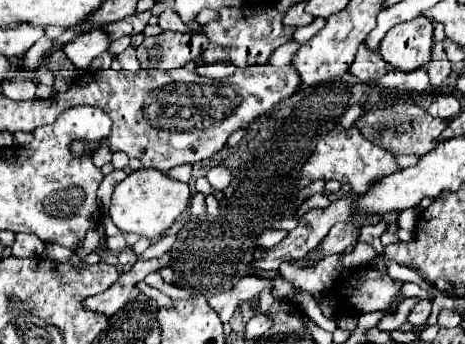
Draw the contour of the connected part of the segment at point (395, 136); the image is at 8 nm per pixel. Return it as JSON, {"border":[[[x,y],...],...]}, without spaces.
{"border":[[[395,103],[387,109],[373,109],[355,121],[355,127],[359,129],[359,133],[365,139],[369,139],[371,143],[391,151],[393,155],[411,155],[413,153],[419,157],[437,147],[435,141],[443,133],[445,125],[447,125],[447,121],[431,119],[431,115],[427,111],[423,111],[421,107],[417,107],[413,103]]]}

